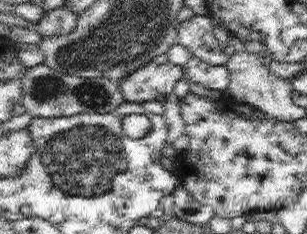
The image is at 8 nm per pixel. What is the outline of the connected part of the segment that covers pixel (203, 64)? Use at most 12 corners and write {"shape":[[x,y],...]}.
{"shape":[[195,56],[184,66],[188,77],[226,93],[232,82],[227,66]]}

